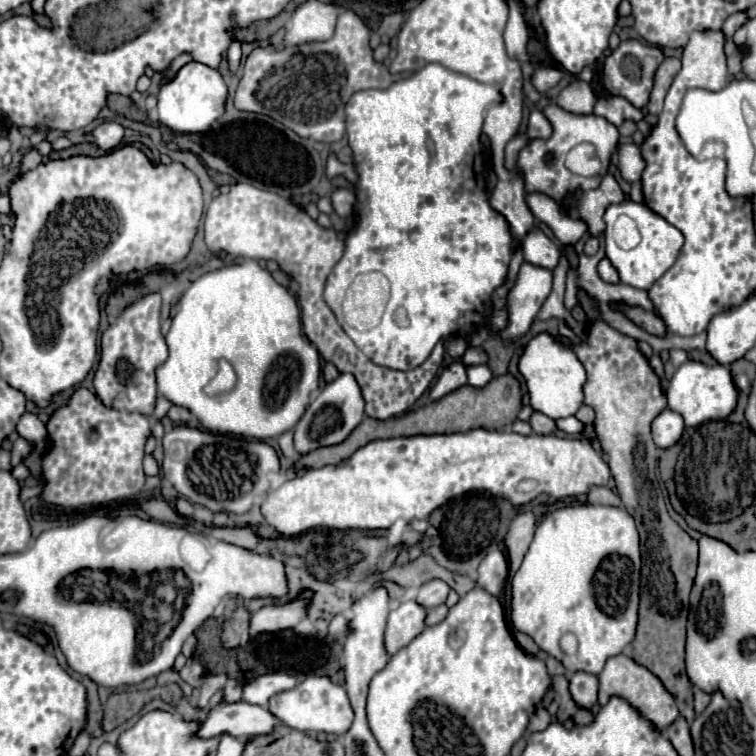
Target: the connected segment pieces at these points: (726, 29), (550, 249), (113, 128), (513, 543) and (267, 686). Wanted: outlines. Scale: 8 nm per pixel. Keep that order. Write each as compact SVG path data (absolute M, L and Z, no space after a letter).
M742 11L730 15L730 17L724 21L724 25L722 25L722 33L724 33L724 37L730 39L730 37L734 35L734 31L736 31L740 25L744 25L744 21L746 21L746 13L742 13Z
M534 227L522 239L522 253L524 253L524 261L530 265L556 267L562 249L552 239L548 239L538 227Z
M106 121L106 123L102 123L102 125L98 125L98 127L94 129L96 145L98 145L100 149L104 149L104 151L116 149L116 147L120 145L122 137L124 137L124 127L118 125L118 123Z
M520 513L512 519L508 535L506 535L506 549L510 559L510 573L516 573L536 531L536 517L534 513Z
M268 673L244 685L244 701L254 705L268 705L270 697L282 691L288 691L296 685L298 685L298 677L292 677L286 673Z

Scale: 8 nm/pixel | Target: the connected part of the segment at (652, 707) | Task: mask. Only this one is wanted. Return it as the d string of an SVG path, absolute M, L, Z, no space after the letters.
M620 653L620 655L612 657L610 661L606 661L606 667L598 675L598 681L600 681L598 705L604 705L612 695L618 695L618 697L630 701L630 705L634 705L646 719L654 721L656 729L666 729L666 725L670 725L670 721L674 721L674 717L680 715L674 697L666 691L662 681L628 655Z

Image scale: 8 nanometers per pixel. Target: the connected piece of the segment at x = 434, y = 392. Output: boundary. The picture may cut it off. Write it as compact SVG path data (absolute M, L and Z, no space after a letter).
M462 363L448 365L448 367L440 373L440 377L438 377L438 381L434 383L434 387L430 389L430 399L436 401L436 399L440 399L440 397L452 393L454 389L458 389L458 387L462 387L462 385L466 385L466 383L468 383L468 379L466 379L466 367L464 367Z

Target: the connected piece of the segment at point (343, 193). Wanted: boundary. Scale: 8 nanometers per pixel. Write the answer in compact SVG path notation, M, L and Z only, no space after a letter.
M338 189L332 193L332 205L334 211L340 217L350 217L352 215L352 207L354 207L354 193L350 193L348 189Z

